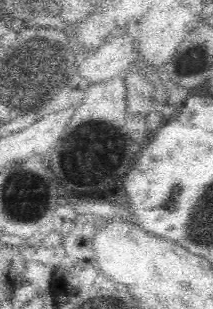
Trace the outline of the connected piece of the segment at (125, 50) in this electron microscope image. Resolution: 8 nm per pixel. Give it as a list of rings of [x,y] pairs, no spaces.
[[[119,35],[105,43],[97,53],[80,63],[79,73],[91,83],[107,82],[125,71],[135,57],[135,45],[131,35]]]

